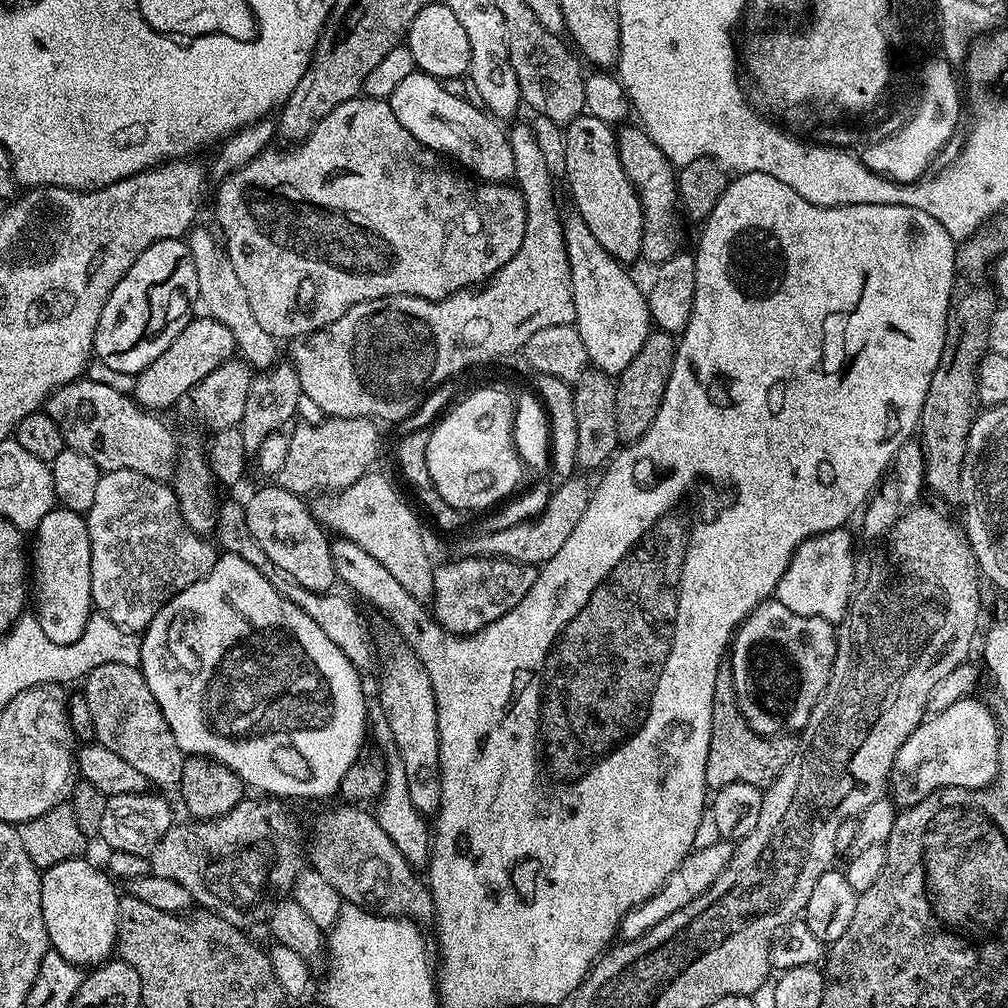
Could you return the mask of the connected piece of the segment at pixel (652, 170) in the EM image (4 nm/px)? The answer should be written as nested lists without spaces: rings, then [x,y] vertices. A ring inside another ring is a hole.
[[[624,126],[616,132],[616,145],[618,146],[618,158],[622,162],[622,168],[630,178],[630,182],[636,187],[636,193],[640,198],[642,214],[644,215],[644,237],[640,247],[643,259],[659,262],[668,260],[681,247],[680,240],[676,237],[676,216],[678,212],[677,199],[677,169],[658,150],[658,146],[652,141],[651,136],[643,127],[628,128]]]

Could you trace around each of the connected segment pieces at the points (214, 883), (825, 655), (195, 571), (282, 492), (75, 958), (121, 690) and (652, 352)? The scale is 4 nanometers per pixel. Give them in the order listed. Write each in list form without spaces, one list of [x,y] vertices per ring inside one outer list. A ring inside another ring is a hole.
[[[280,798],[256,799],[260,800],[239,800],[234,810],[217,820],[173,823],[172,828],[162,834],[150,857],[151,875],[178,882],[178,886],[190,890],[193,901],[201,909],[218,914],[226,918],[226,922],[237,924],[243,929],[247,929],[248,924],[263,925],[272,912],[268,896],[276,898],[281,894],[291,893],[298,874],[306,868],[306,844],[305,841],[300,841],[300,830],[296,826],[295,818],[288,813],[288,808],[284,805],[287,803]]]
[[[775,598],[761,600],[730,641],[732,689],[750,730],[759,736],[799,733],[830,682],[835,657],[833,621],[794,614]]]
[[[123,468],[101,475],[86,521],[90,540],[90,590],[95,611],[130,633],[143,633],[154,614],[170,598],[206,578],[218,555],[217,549],[211,543],[208,545],[201,533],[186,526],[175,491],[165,481],[146,478],[146,474],[134,470]]]
[[[271,487],[258,489],[244,504],[244,524],[254,542],[258,542],[258,546],[266,550],[266,558],[270,558],[278,570],[284,570],[294,582],[298,582],[298,586],[315,592],[333,591],[337,583],[336,571],[325,529],[301,497],[282,487]]]
[[[77,858],[58,862],[43,869],[40,877],[42,890],[42,918],[46,922],[46,934],[51,951],[62,954],[66,962],[81,966],[99,966],[113,955],[118,930],[118,906],[121,893],[116,892],[117,885],[107,871],[95,868],[88,858]]]
[[[102,664],[88,673],[82,685],[82,695],[91,712],[91,721],[94,722],[95,741],[145,774],[149,783],[179,783],[185,753],[174,742],[174,736],[162,716],[161,708],[154,702],[154,696],[146,686],[139,667]]]
[[[659,330],[649,332],[642,350],[634,354],[634,362],[630,362],[630,366],[620,372],[616,380],[616,417],[621,441],[631,442],[642,438],[642,434],[646,434],[654,422],[662,406],[662,394],[666,390],[670,370],[674,366],[677,343],[677,337],[673,333]]]

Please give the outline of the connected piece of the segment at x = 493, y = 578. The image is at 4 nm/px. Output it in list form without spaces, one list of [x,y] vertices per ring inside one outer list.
[[[468,554],[465,560],[452,560],[449,564],[437,563],[432,573],[434,590],[430,601],[431,615],[445,632],[453,636],[468,636],[490,626],[490,622],[498,622],[502,614],[514,610],[514,606],[518,606],[518,602],[530,594],[537,571],[534,564],[475,554]]]

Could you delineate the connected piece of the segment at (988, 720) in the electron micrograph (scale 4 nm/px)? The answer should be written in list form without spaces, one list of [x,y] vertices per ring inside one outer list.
[[[965,698],[929,715],[902,742],[894,758],[890,796],[901,809],[922,802],[940,788],[986,788],[998,774],[998,738],[1001,725],[977,698]]]

